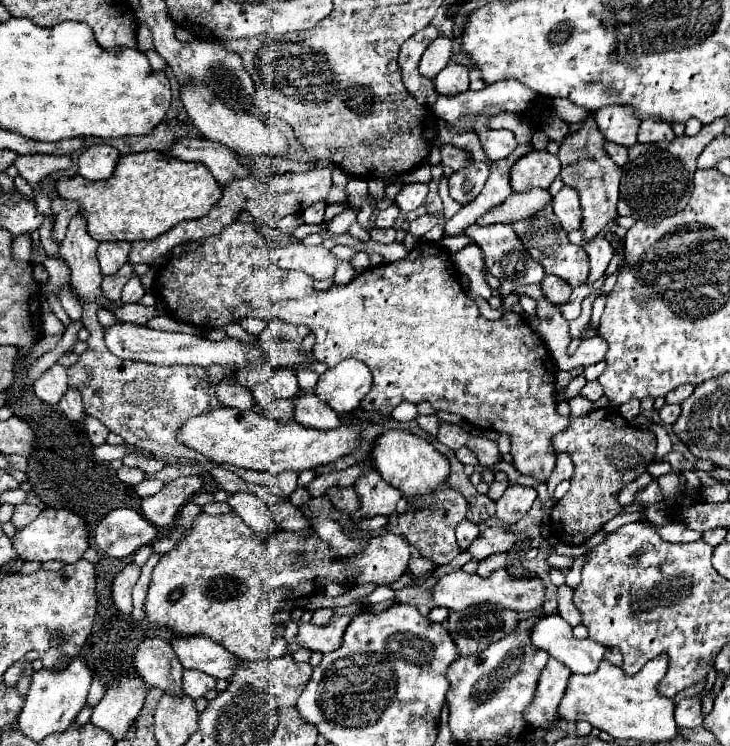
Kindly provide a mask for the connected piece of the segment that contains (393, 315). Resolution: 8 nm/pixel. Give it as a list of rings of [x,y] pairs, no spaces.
[[[235,223],[225,227],[221,235],[201,241],[201,249],[171,259],[161,267],[155,287],[161,291],[177,321],[193,323],[201,329],[239,323],[245,317],[261,317],[265,321],[283,319],[287,323],[307,325],[311,331],[315,329],[313,355],[321,363],[333,367],[343,359],[359,359],[371,369],[373,387],[361,405],[365,411],[389,415],[391,409],[403,401],[413,405],[427,401],[435,411],[459,415],[477,429],[493,429],[509,435],[515,469],[540,483],[547,482],[557,459],[551,441],[569,427],[569,417],[557,413],[553,359],[541,349],[541,337],[521,315],[507,311],[501,319],[489,321],[479,313],[475,301],[461,289],[459,273],[443,245],[421,241],[401,261],[365,269],[347,285],[331,285],[325,291],[317,291],[309,275],[285,271],[271,263],[267,243],[251,223]]]

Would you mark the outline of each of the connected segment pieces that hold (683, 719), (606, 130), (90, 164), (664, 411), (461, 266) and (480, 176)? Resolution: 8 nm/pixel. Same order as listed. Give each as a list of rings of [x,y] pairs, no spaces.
[[[697,695],[685,697],[679,701],[675,707],[675,723],[679,729],[695,729],[703,725],[703,709],[701,709],[701,699]]]
[[[601,107],[595,113],[595,121],[607,141],[623,147],[637,143],[637,127],[641,121],[629,115],[629,107]]]
[[[91,145],[79,155],[79,175],[89,181],[105,181],[113,175],[121,153],[111,145]]]
[[[665,403],[665,405],[659,409],[659,415],[661,415],[661,419],[663,419],[665,425],[673,425],[673,423],[677,421],[679,413],[681,413],[681,407],[679,407],[679,405],[669,405],[669,403]]]
[[[471,241],[467,247],[463,247],[461,251],[455,253],[455,265],[461,273],[465,273],[469,277],[469,289],[473,295],[479,295],[483,299],[491,297],[491,287],[485,281],[487,275],[487,267],[485,267],[485,257],[481,253],[481,249],[475,245],[475,241]]]
[[[469,161],[467,167],[449,175],[449,195],[459,203],[475,199],[491,173],[489,161]]]

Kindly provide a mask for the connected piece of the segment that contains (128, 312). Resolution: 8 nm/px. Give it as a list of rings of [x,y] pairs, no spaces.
[[[127,305],[127,307],[109,307],[117,319],[125,321],[125,323],[139,323],[144,326],[147,323],[147,319],[155,317],[157,315],[157,309],[155,307],[145,307],[145,305]]]

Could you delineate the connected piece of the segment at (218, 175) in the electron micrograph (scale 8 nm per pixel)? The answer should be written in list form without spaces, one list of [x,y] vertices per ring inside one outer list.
[[[181,139],[167,153],[183,161],[203,163],[221,185],[223,181],[231,183],[233,179],[243,179],[251,173],[243,163],[239,163],[237,155],[229,151],[229,147],[207,139]]]

